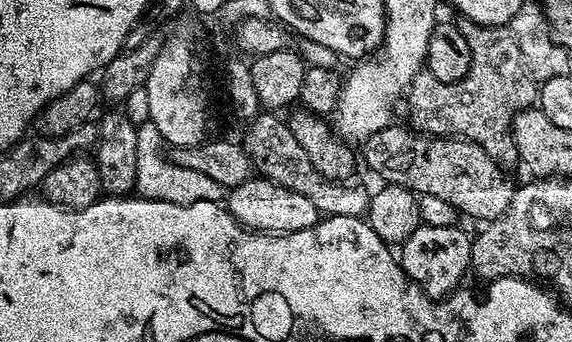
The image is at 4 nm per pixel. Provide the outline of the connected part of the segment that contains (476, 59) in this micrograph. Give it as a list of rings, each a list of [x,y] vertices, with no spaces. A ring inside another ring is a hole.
[[[468,20],[460,23],[463,36],[467,36],[467,44],[471,48],[471,68],[467,72],[467,76],[463,80],[459,80],[455,84],[447,84],[446,86],[440,85],[435,80],[435,76],[431,76],[431,72],[427,69],[421,69],[415,76],[415,80],[410,84],[407,97],[410,102],[410,108],[415,112],[415,118],[418,118],[418,122],[415,123],[416,129],[423,134],[431,134],[434,136],[440,136],[443,138],[466,138],[469,142],[479,144],[485,151],[487,151],[492,158],[499,164],[506,164],[505,162],[514,161],[515,147],[513,145],[513,135],[511,133],[513,128],[513,121],[515,116],[520,110],[528,110],[538,101],[539,98],[539,86],[529,77],[529,73],[525,71],[525,65],[523,64],[523,56],[519,56],[519,44],[515,44],[515,36],[507,28],[498,28],[495,26],[480,26],[477,22],[470,22]]]

